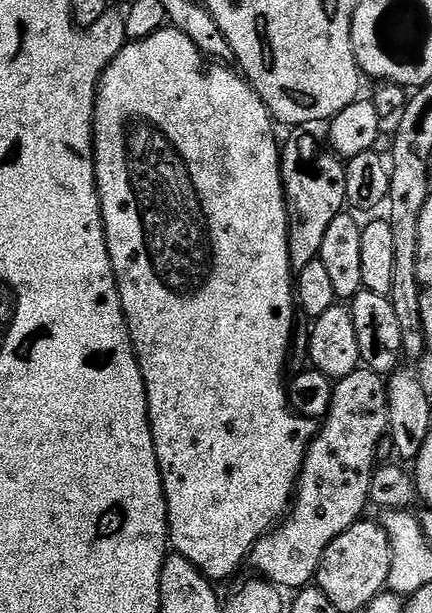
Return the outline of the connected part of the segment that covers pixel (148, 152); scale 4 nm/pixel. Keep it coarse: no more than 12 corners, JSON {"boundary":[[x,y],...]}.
{"boundary":[[168,25],[97,83],[169,542],[288,512],[275,120]]}

